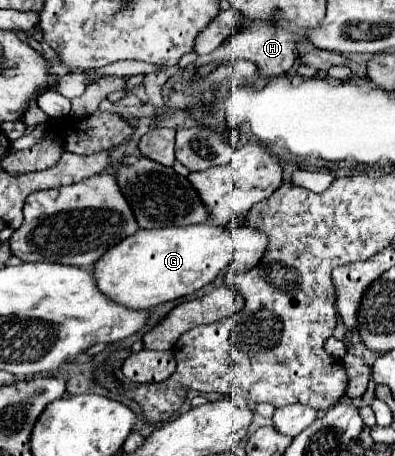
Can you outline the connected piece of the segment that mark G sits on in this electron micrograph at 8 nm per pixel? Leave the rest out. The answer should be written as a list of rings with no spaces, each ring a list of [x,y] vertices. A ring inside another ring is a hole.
[[[213,222],[195,226],[139,229],[137,234],[113,246],[99,262],[95,262],[97,286],[111,300],[127,308],[153,308],[157,304],[183,298],[207,284],[211,284],[221,270],[225,270],[237,248],[237,270],[249,272],[261,256],[265,256],[267,234],[251,226],[217,226]]]

